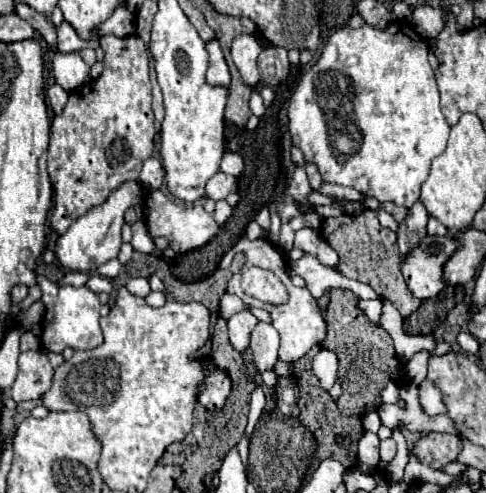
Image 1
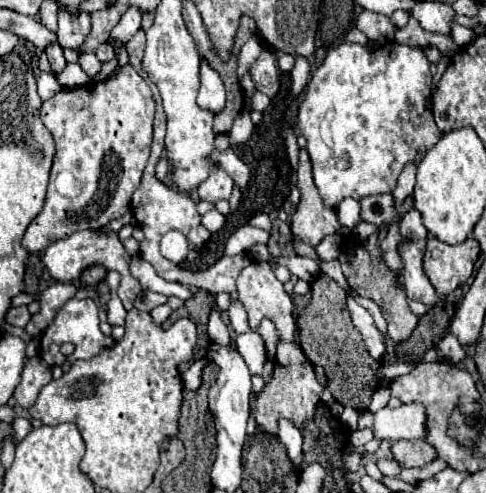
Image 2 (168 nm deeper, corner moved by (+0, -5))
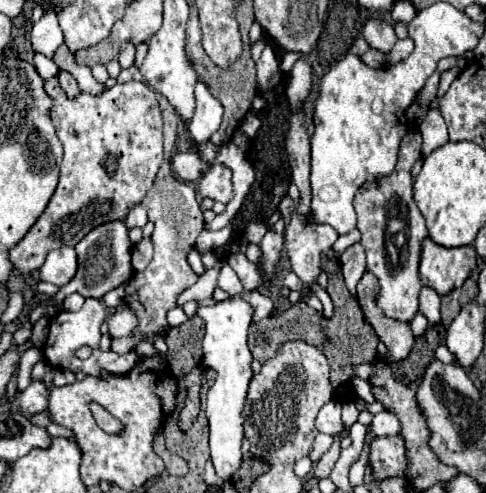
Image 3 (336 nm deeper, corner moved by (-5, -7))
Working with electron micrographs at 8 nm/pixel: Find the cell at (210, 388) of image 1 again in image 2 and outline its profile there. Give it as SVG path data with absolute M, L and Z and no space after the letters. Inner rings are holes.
M199 358L199 360L193 360L193 364L189 366L189 370L183 374L183 386L187 390L199 390L201 382L203 382L203 368L207 366L207 360L205 358Z

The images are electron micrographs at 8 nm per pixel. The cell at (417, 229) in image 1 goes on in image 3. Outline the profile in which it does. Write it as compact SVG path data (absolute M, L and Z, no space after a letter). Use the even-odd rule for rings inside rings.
M424 286L420 292L420 314L428 318L430 326L440 324L440 296L428 286Z

